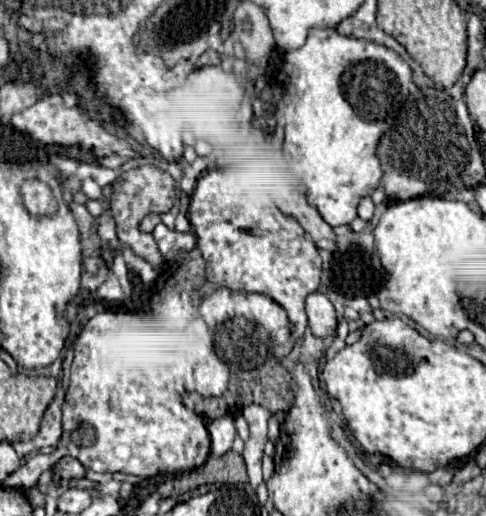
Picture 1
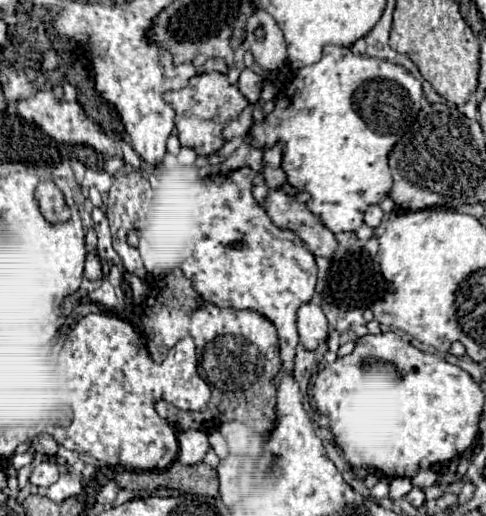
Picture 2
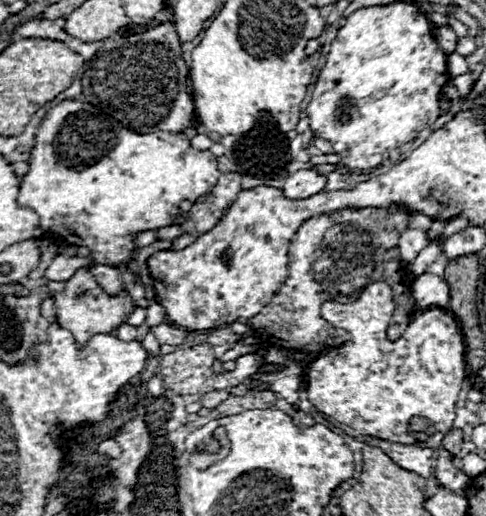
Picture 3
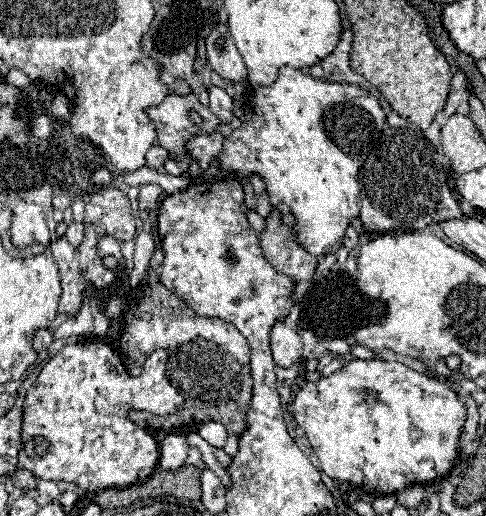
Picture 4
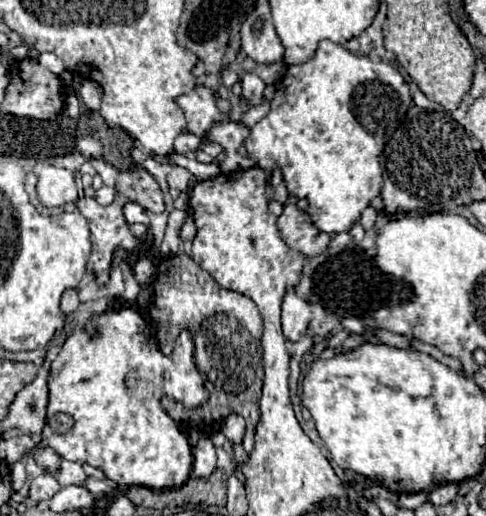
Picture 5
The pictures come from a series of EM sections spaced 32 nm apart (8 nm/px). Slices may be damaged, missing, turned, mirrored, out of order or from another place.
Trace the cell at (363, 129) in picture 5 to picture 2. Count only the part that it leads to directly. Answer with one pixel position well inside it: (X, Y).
(344, 114)

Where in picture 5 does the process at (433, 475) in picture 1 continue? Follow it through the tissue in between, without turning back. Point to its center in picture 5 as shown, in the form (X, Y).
(442, 496)

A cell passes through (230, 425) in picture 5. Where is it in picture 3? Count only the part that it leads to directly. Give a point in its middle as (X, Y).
(410, 243)

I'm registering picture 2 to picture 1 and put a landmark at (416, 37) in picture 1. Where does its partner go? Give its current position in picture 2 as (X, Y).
(428, 55)

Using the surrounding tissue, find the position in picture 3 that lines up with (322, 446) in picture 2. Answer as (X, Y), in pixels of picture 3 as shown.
(419, 147)

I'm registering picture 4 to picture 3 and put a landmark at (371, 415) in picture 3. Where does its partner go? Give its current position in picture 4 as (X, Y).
(47, 403)

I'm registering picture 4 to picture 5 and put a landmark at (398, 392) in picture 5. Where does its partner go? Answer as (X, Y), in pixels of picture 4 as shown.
(375, 402)

